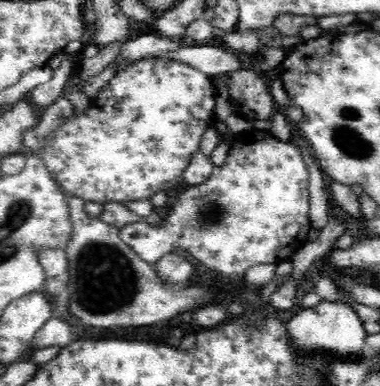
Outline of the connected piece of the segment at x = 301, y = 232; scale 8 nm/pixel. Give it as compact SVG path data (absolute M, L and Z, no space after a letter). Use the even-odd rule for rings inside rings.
M259 126L256 131L250 134L242 134L240 136L234 136L230 144L229 156L225 165L217 167L213 165L213 172L211 177L207 179L203 184L193 185L186 191L179 193L177 201L171 204L171 211L165 219L161 219L161 223L153 225L144 222L129 223L119 229L119 237L126 245L129 245L130 249L133 249L134 253L137 253L141 260L146 261L149 264L154 265L157 261L161 260L161 257L169 253L174 253L177 249L189 252L194 258L199 260L205 267L209 269L215 269L219 271L225 277L230 277L232 281L240 281L246 279L246 275L250 273L252 267L255 265L261 265L263 263L274 263L277 264L282 260L289 260L293 253L297 252L297 249L301 249L308 240L309 230L312 228L310 224L309 210L310 210L310 197L309 197L309 169L307 164L301 156L301 150L295 144L291 142L283 143L279 139L275 138L268 130L267 126Z

